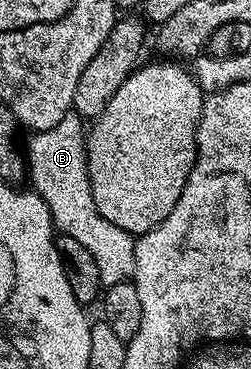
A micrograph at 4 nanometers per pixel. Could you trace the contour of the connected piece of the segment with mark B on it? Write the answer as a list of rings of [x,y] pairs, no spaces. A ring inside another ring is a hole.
[[[68,113],[51,129],[34,132],[25,146],[25,171],[35,194],[45,201],[56,232],[73,237],[73,241],[85,245],[85,249],[93,253],[103,287],[109,288],[134,276],[137,239],[125,229],[117,229],[113,221],[105,221],[105,217],[97,213],[97,205],[93,205],[87,168],[87,136],[84,120],[74,113]]]

